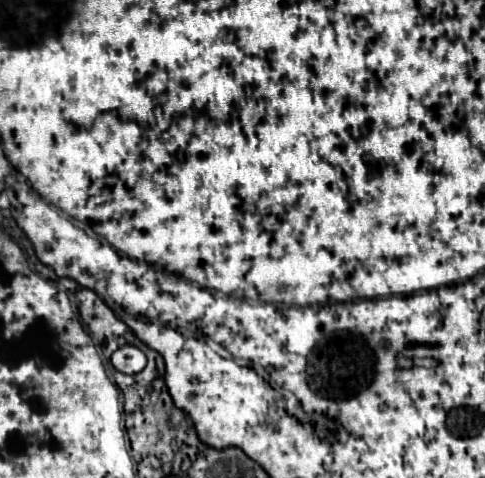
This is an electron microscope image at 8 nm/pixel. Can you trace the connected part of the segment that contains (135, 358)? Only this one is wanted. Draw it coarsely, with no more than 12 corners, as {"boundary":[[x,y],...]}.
{"boundary":[[127,344],[113,352],[111,364],[123,374],[137,374],[147,358]]}

